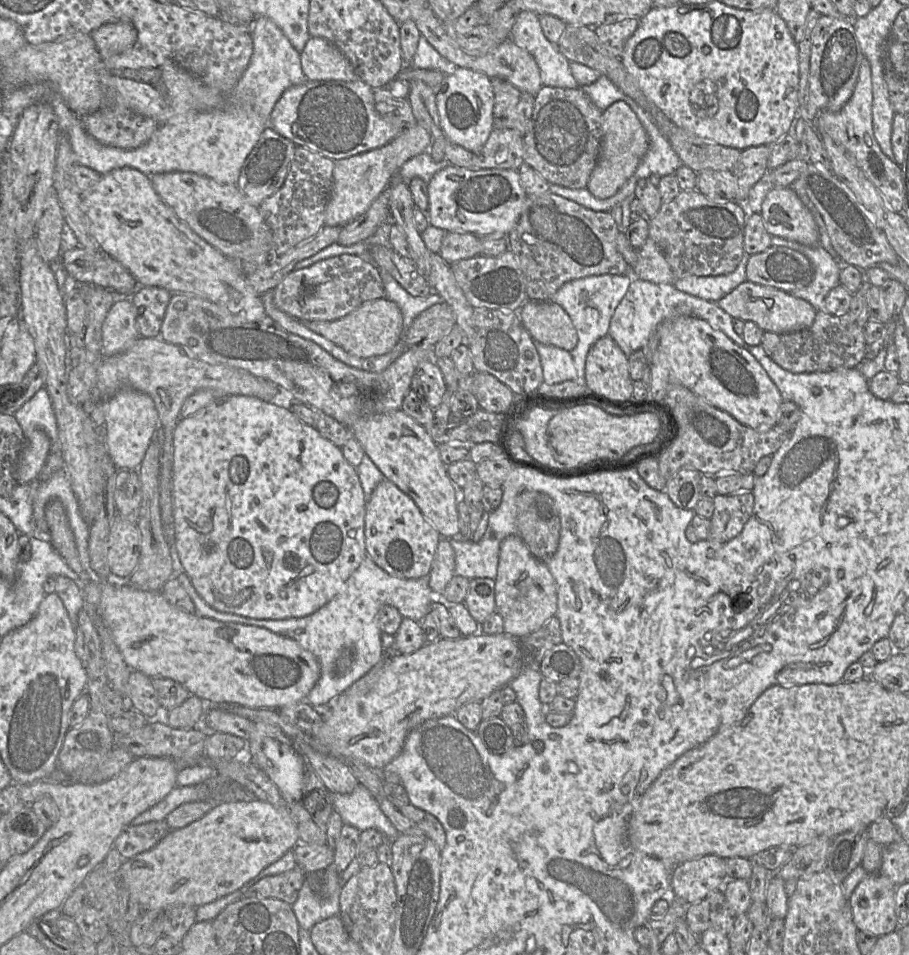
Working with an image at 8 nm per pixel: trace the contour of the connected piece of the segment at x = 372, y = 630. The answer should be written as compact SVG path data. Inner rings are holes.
M369 556L367 559L364 557L359 567L328 603L302 618L260 620L219 612L200 597L186 572L181 570L175 576L192 599L195 615L223 623L264 628L296 641L302 648L311 652L320 666L319 679L306 698L313 707L331 703L379 662L383 656L380 639L382 632L378 626L378 612L382 606L391 605L403 618L420 623L430 611L432 602L446 603L441 596L436 596L431 591L428 576L416 579L391 576L378 567Z

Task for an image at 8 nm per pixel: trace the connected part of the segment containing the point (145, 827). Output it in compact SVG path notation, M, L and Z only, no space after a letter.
M166 821L148 822L138 826L129 825L115 839L112 849L116 849L122 858L127 860L155 847L170 831Z

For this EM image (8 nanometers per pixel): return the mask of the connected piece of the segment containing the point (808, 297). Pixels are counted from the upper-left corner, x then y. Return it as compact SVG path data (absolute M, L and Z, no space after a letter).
M772 237L771 246L784 246L798 251L813 264L814 276L810 284L789 293L807 301L816 311L823 311L825 297L831 289L839 285L839 274L843 263L833 259L820 244L809 247L783 238Z

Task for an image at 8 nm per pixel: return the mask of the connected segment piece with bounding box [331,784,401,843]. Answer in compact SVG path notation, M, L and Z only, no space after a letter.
M358 784L349 794L331 794L331 801L333 810L339 813L343 824L352 825L360 831L375 828L389 843L401 835L362 784Z

